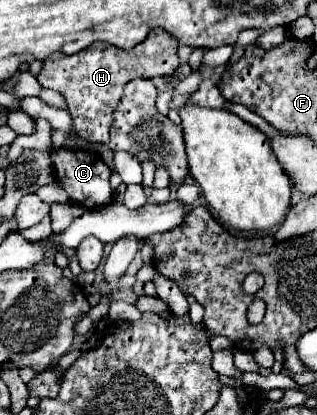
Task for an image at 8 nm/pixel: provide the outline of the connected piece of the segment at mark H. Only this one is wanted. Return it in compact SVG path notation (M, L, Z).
M152 29L150 35L130 51L118 49L110 43L92 43L88 49L64 55L52 53L38 75L40 85L58 91L72 115L72 131L88 141L108 143L108 129L112 123L114 107L122 97L122 91L128 81L138 77L166 77L172 75L178 67L178 41L164 29Z

